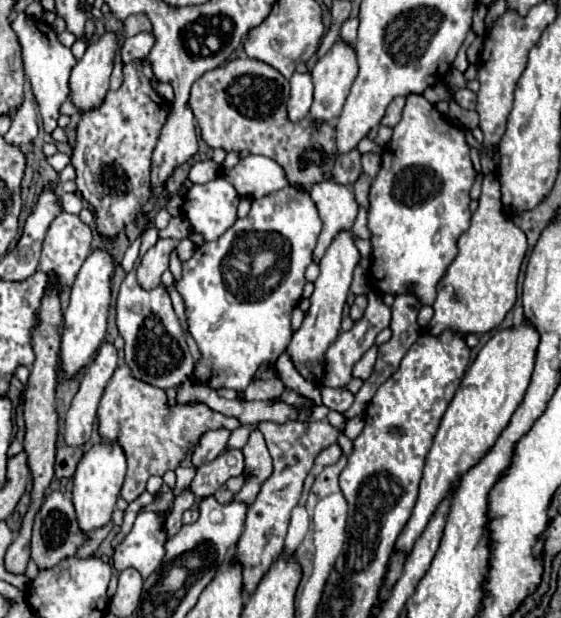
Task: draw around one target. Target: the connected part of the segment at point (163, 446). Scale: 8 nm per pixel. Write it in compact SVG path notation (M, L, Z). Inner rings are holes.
M126 364L118 366L114 376L110 378L104 396L98 406L98 422L100 422L100 432L106 442L120 442L124 448L124 454L128 458L128 468L126 480L122 486L120 496L124 500L134 500L146 490L146 480L150 476L164 476L166 470L174 470L184 454L188 452L190 444L196 444L198 438L212 428L226 426L234 430L240 422L236 418L226 418L218 412L212 412L204 404L198 406L174 406L168 408L166 404L166 392L148 386L146 382L140 382L132 378L132 372L128 370Z

